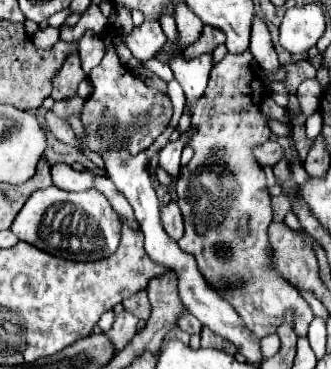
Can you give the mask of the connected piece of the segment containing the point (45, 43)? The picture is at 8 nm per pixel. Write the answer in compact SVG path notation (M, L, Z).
M46 26L44 30L36 32L36 34L32 36L32 40L34 40L34 44L36 44L38 48L50 48L50 46L54 46L60 38L52 38L52 26Z

